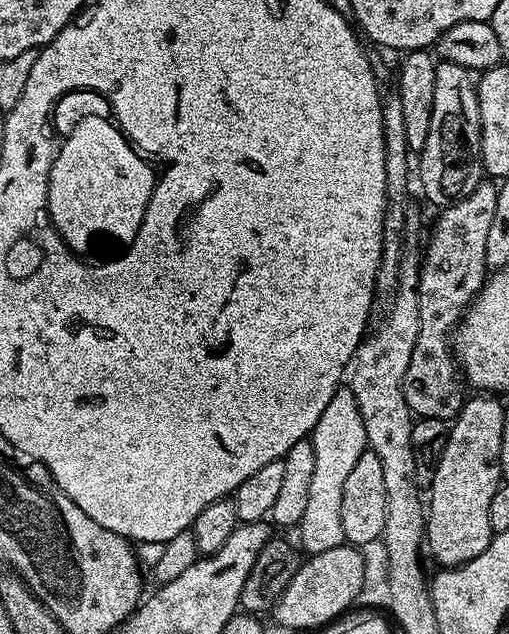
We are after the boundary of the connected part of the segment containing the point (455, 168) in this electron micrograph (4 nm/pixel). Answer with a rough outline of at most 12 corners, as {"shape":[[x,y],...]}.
{"shape":[[436,67],[418,154],[436,208],[485,181],[473,71]]}

